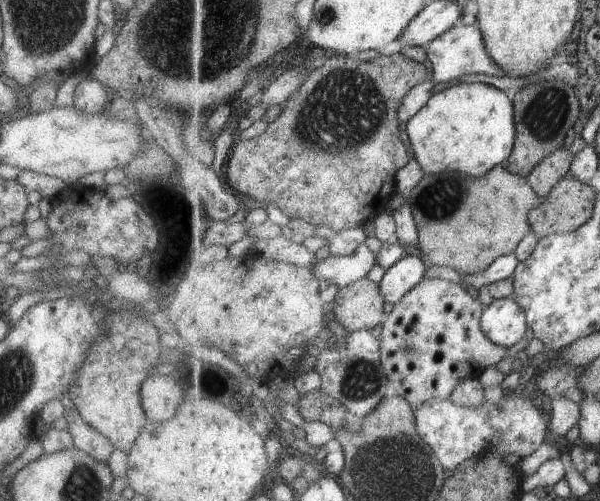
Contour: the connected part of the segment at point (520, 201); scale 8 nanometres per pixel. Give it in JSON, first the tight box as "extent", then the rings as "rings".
{"extent":[407,164,544,276],"rings":[[[506,164],[494,167],[482,178],[470,178],[450,170],[436,175],[425,174],[407,195],[419,230],[422,253],[432,265],[454,268],[466,276],[482,273],[501,256],[514,254],[522,239],[532,232],[529,215],[544,201],[532,188],[529,178],[510,171]]]}

